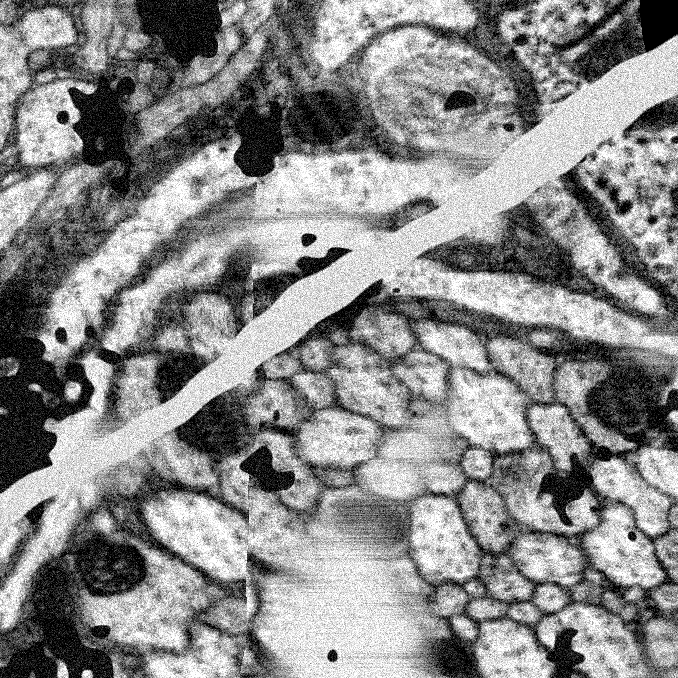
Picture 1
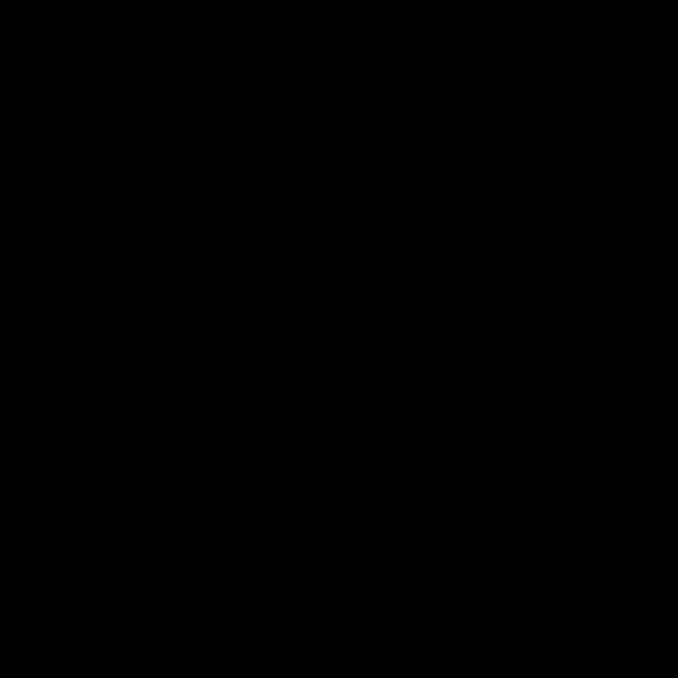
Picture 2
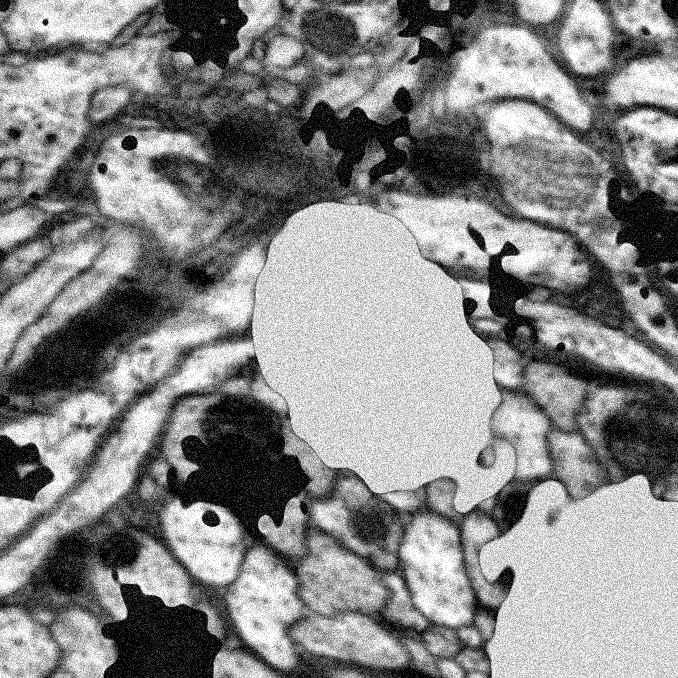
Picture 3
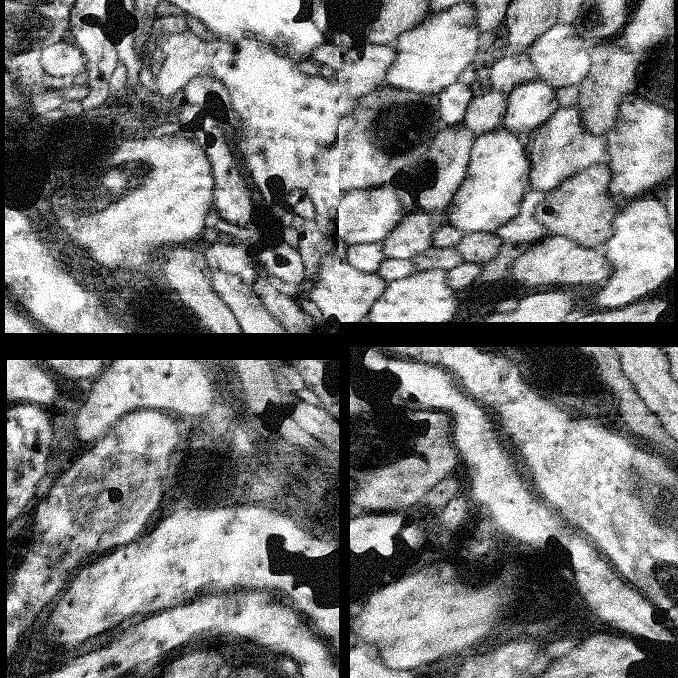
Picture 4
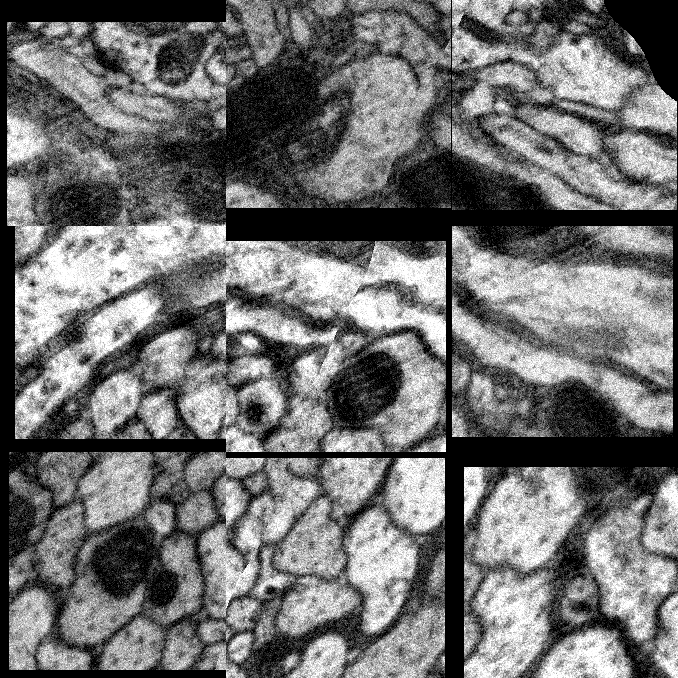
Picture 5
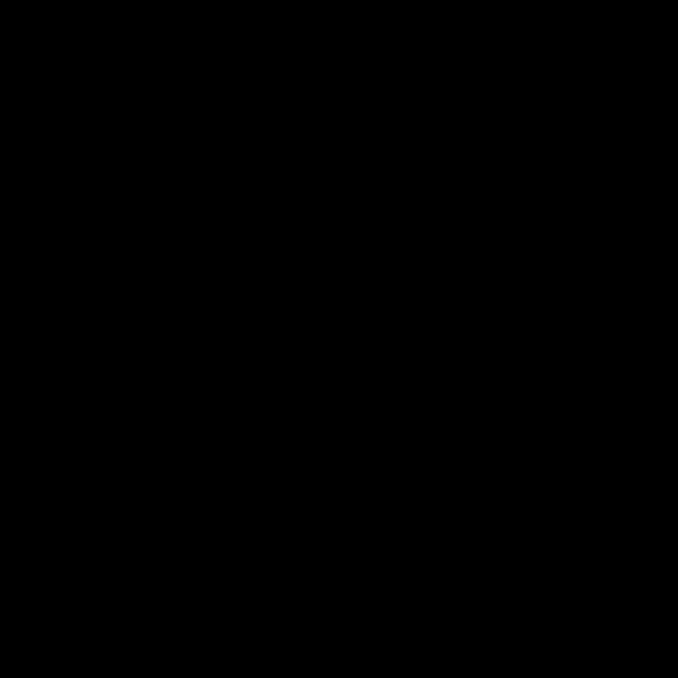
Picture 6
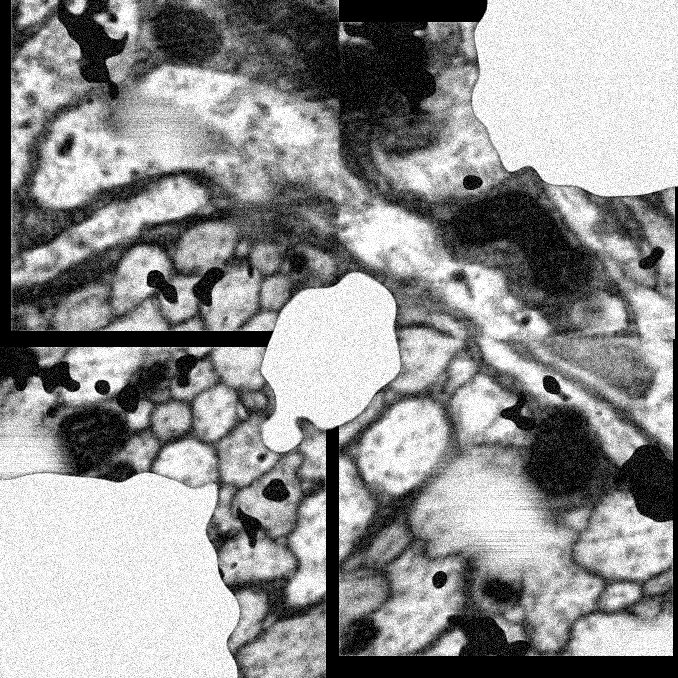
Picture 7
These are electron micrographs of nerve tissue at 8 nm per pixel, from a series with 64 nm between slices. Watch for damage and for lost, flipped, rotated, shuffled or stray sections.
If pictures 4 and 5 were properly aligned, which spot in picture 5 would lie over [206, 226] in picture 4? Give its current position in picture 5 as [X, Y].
[441, 81]

